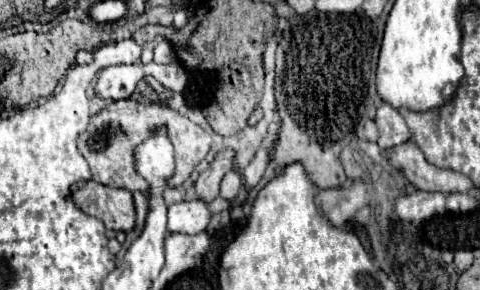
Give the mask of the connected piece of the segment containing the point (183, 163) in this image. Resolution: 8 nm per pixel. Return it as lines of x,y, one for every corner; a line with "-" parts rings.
117,100
109,102
101,112
91,116
89,128
79,136
77,146
83,158
89,162
93,180
111,188
127,188
131,192
147,192
149,184
137,174
135,150
157,130
165,130
175,148
175,174
169,178
171,188
179,188
195,170
195,166
207,156
211,146
211,136
193,124
187,116
165,106
163,102
137,102
137,100

